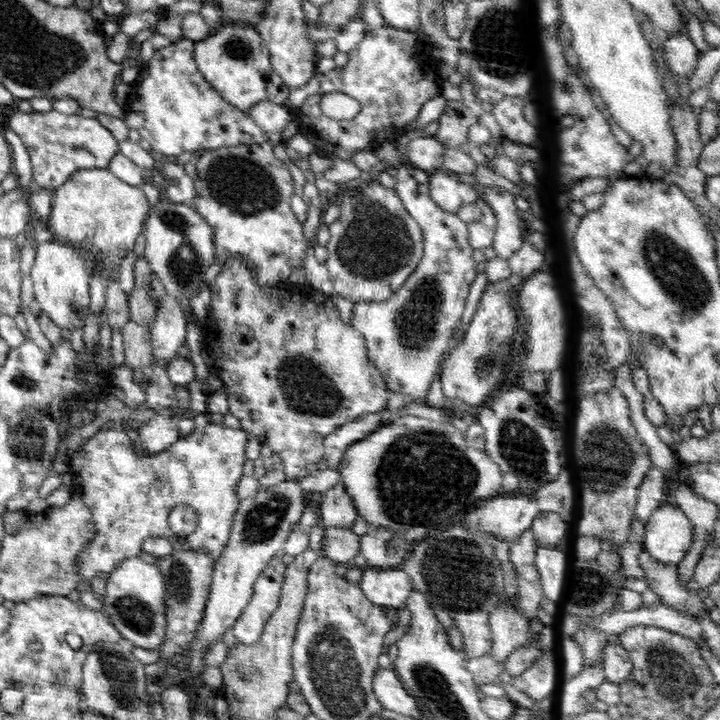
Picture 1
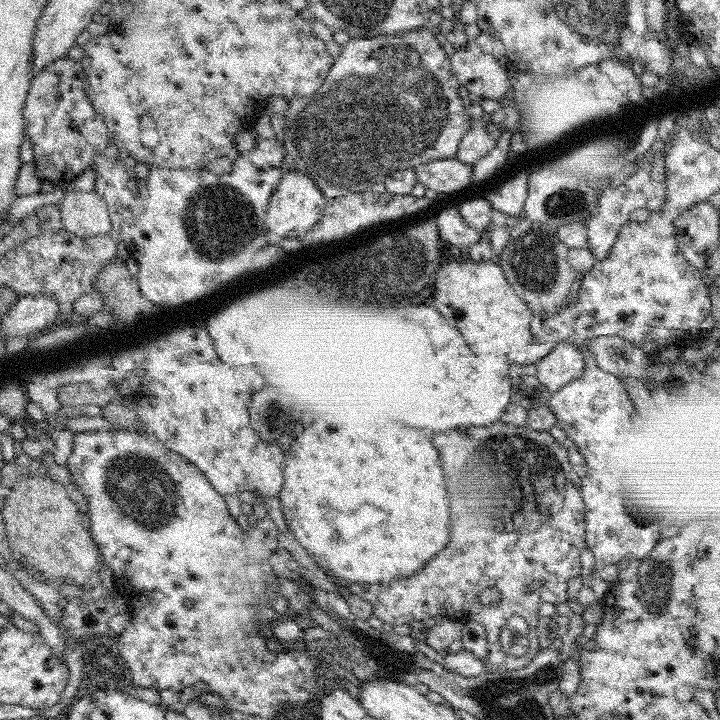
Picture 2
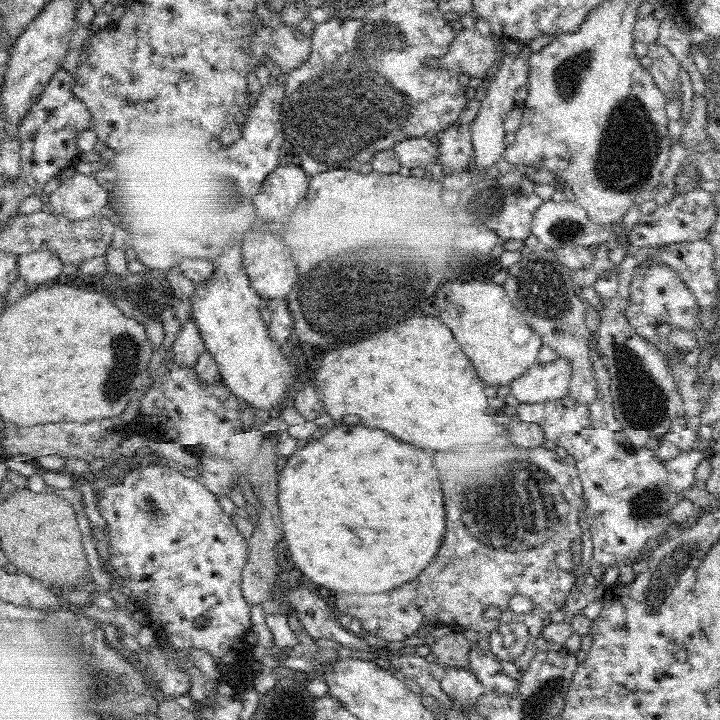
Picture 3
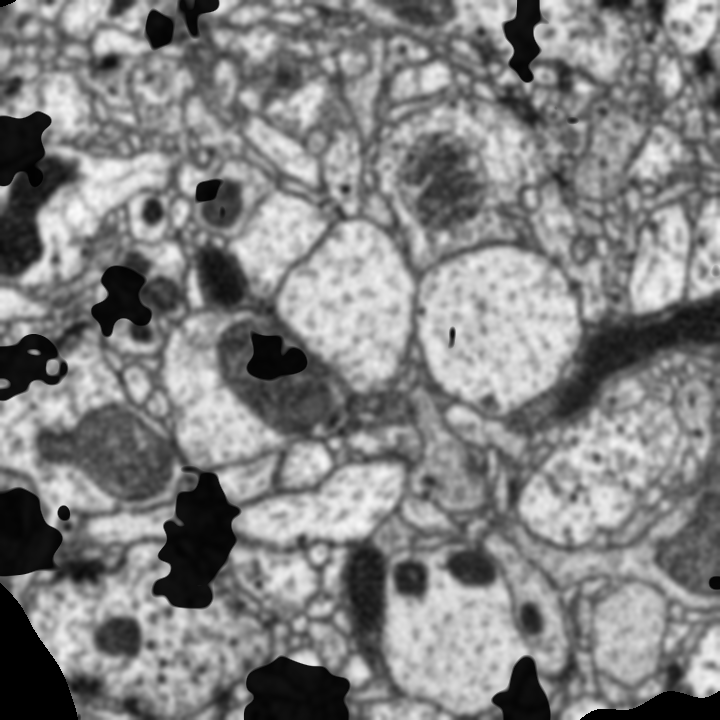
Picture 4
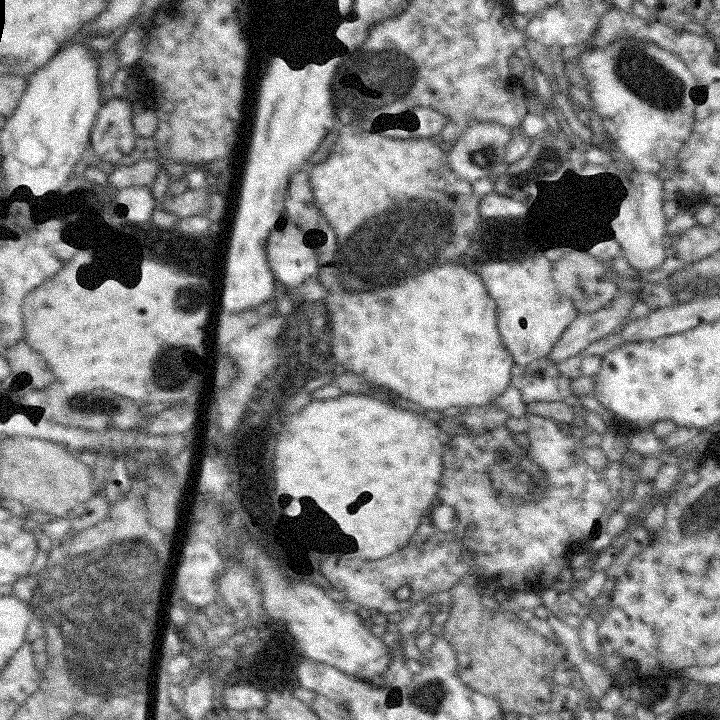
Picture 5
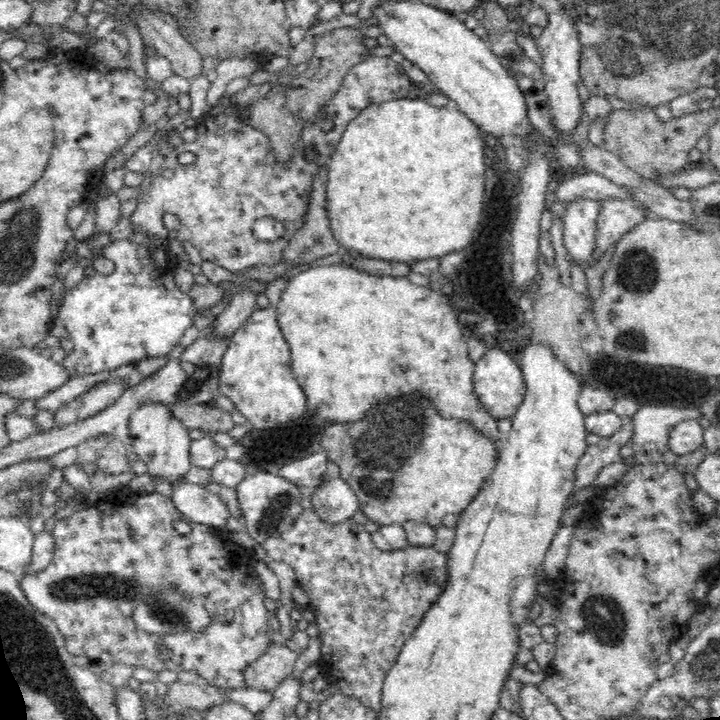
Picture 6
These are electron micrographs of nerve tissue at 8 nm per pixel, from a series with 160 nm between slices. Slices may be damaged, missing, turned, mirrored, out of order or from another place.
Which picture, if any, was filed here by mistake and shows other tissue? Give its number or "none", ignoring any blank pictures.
1

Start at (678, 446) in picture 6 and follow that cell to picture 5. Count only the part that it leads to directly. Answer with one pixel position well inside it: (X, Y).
(137, 203)

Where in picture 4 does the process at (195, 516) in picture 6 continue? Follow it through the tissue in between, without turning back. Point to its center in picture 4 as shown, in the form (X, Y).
(148, 217)

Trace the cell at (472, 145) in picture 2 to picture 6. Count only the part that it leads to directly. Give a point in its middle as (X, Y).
(333, 500)

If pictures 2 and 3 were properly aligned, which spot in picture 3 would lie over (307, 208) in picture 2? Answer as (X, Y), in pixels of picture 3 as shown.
(298, 185)

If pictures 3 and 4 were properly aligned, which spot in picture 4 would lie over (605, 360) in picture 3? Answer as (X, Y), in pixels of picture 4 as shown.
(263, 120)

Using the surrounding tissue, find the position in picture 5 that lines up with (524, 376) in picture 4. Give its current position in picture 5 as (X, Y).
(302, 484)

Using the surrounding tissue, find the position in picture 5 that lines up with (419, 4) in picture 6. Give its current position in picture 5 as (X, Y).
(310, 647)

